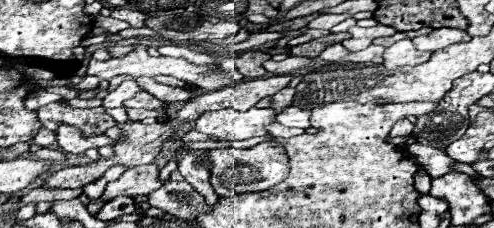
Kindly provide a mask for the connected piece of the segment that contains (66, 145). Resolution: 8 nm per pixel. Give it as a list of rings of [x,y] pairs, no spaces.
[[[60,126],[58,128],[60,132],[60,148],[68,154],[84,154],[88,148],[94,148],[94,146],[106,146],[110,144],[110,138],[106,134],[100,134],[100,136],[92,136],[92,138],[84,138],[82,132],[74,126]]]

